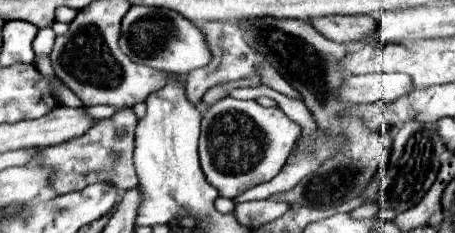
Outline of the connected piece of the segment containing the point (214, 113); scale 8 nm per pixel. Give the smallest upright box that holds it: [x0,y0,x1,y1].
[200,98,302,198]

